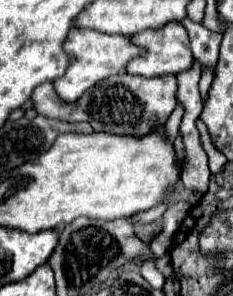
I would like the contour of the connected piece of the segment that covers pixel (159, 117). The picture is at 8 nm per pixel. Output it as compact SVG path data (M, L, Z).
M115 74L93 88L89 88L77 102L65 102L57 96L51 82L45 82L33 90L33 102L37 114L45 118L65 120L65 122L89 122L95 132L111 132L111 134L133 134L143 136L157 124L165 124L169 114L173 112L177 98L177 78L173 74L155 76L155 78L141 78L131 74Z

